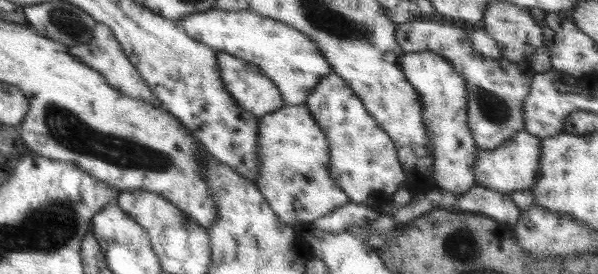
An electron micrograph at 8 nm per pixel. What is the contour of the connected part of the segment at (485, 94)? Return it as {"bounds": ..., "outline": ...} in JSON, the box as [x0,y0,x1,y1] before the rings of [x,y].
{"bounds":[395,19,536,150],"outline":[[[416,19],[405,24],[399,24],[395,38],[399,47],[405,53],[414,53],[419,51],[431,51],[432,53],[443,55],[445,59],[451,61],[451,65],[457,71],[463,73],[466,85],[467,102],[467,118],[468,125],[477,148],[483,150],[493,150],[501,144],[505,144],[507,140],[511,140],[519,130],[525,128],[523,103],[527,99],[530,92],[532,78],[536,75],[535,70],[529,62],[513,62],[503,58],[499,60],[491,60],[491,58],[483,58],[479,52],[473,50],[473,46],[469,44],[464,24],[448,19],[445,22],[441,20]]]}

